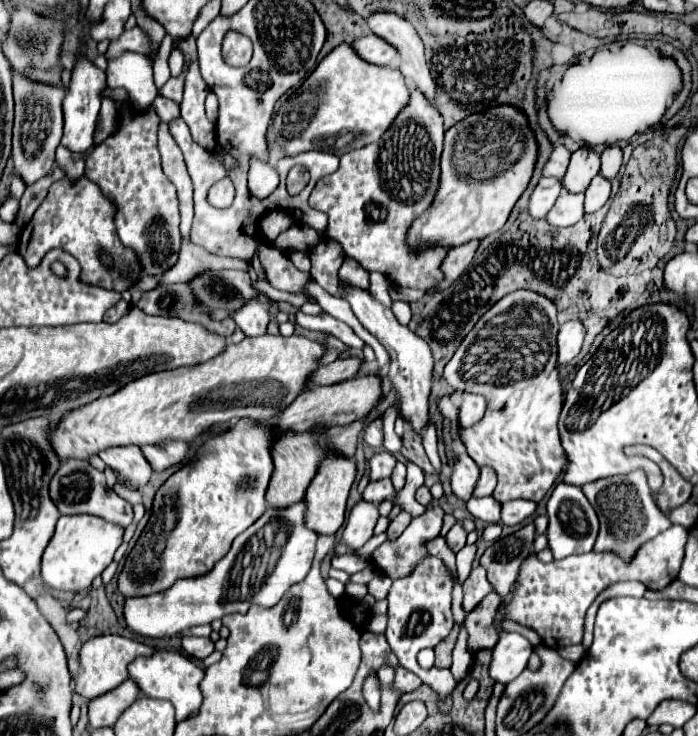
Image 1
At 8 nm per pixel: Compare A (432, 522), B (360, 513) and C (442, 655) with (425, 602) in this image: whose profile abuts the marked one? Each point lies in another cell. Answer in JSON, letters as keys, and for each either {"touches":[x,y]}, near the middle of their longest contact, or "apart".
{"A":{"touches":[411,568]},"B":"apart","C":{"touches":[446,636]}}

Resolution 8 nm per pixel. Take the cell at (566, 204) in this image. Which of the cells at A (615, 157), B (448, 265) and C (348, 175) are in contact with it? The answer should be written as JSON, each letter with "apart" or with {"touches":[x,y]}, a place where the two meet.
{"A":"apart","B":"apart","C":"apart"}

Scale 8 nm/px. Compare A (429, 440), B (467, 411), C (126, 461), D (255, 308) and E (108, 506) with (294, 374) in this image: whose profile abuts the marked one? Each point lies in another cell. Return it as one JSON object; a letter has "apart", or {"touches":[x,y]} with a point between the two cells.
{"A":"apart","B":"apart","C":{"touches":[120,445]},"D":{"touches":[256,336]},"E":{"touches":[75,458]}}

